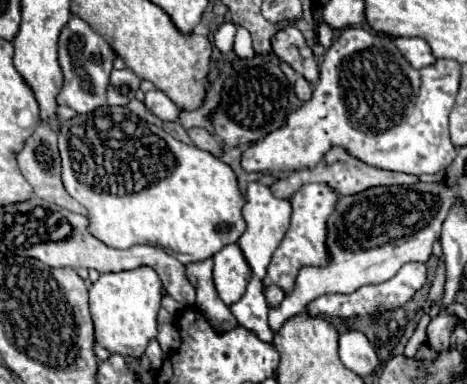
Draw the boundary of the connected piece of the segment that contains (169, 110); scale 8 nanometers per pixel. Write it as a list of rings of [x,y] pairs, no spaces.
[[[158,89],[148,91],[144,103],[146,103],[146,107],[148,107],[156,117],[160,117],[162,121],[176,121],[176,119],[178,119],[180,109],[172,103],[172,99],[170,99],[168,95],[164,95],[164,93],[158,91]]]

